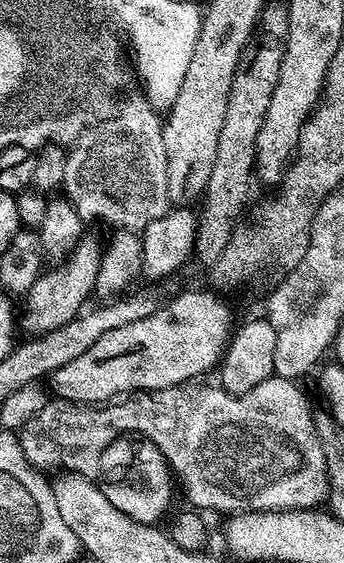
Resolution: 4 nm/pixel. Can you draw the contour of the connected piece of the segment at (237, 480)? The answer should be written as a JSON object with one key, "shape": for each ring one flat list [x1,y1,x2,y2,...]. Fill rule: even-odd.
{"shape":[[272,377,266,379,265,381,261,381,261,385,257,385,257,389,253,389,249,393,245,393,244,395,230,395,229,392,224,391,222,386,214,385,215,387,207,387,204,391,187,391,191,389,184,389,183,387,166,387,165,389,161,389,160,391,152,391,150,393,135,393,130,397,124,398,122,401,112,401,106,405,84,405,81,403,68,403,66,399,60,399,58,397,52,398,45,405,45,409,41,409,41,413,37,413,37,417,33,417,30,421,28,421,26,427,22,428,18,432,19,436,19,444,21,445,21,449,25,453,25,457,39,469,48,469,47,467,63,467,59,469,66,469,67,471,78,471,80,475,85,475,88,477,94,476,96,474,98,465,99,465,99,454,106,449,109,444,111,444,115,439,126,436,128,433,138,433,140,436,146,437,148,439,153,440,157,446,161,449,161,453,167,458,167,466,171,468,174,478,176,480,181,479,183,483,183,489,187,493,187,499,192,508,198,509,200,512,208,513,207,511,227,511,226,513,238,513,240,511,301,511,304,509,315,509,320,506,328,498,328,481,327,481,327,471,326,471,326,459,325,452,322,449,322,441,321,437,318,436,318,431,315,428,315,416,313,414,313,408,311,409,310,405,307,404,307,399,303,396,303,391,299,388,300,384,298,382,289,380,289,379,280,379,278,377]]}

